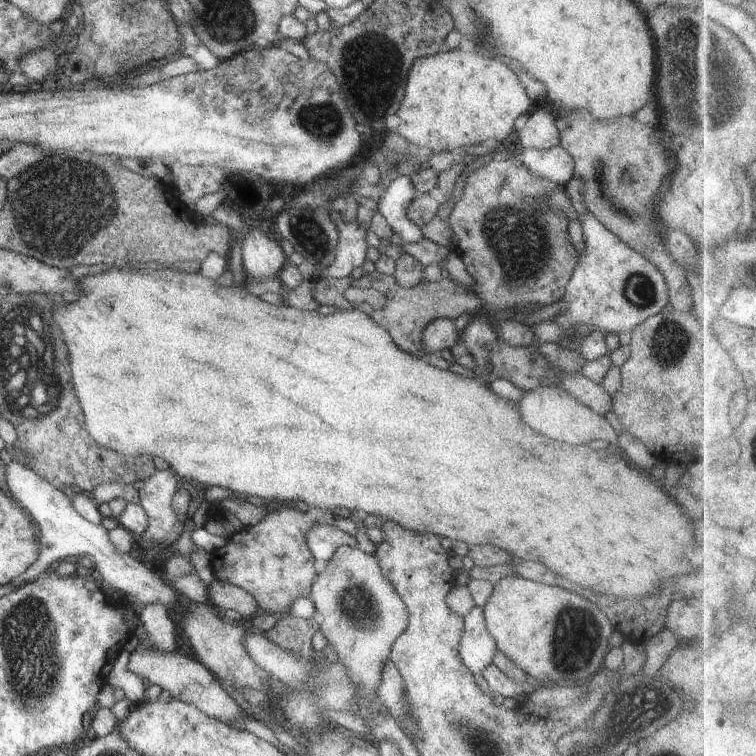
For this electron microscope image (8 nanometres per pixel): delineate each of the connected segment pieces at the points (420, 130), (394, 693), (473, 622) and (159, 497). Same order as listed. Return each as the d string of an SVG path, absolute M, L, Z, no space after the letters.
M460 48L444 49L433 56L419 57L412 64L405 83L404 99L397 113L400 118L397 132L409 143L419 148L429 148L434 154L456 152L462 146L478 144L488 138L502 142L514 130L514 121L527 114L532 105L524 87L512 72L508 66L496 62L492 56L484 56L478 50L463 52Z
M390 659L384 662L380 685L375 694L376 698L397 721L402 731L408 736L417 731L413 721L407 716L408 708L405 702L403 679Z
M475 606L463 618L463 636L459 643L459 658L472 675L483 672L491 663L498 649L495 639L487 630L482 607Z
M172 470L157 471L144 481L139 490L139 505L149 519L149 527L142 534L144 548L167 546L178 541L183 532L179 519L172 510L172 500L178 491L178 476Z

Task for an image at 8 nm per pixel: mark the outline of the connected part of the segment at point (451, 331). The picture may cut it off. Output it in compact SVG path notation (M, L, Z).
M437 319L428 324L422 332L419 350L423 350L422 357L452 347L460 342L461 331L457 330L451 319Z

